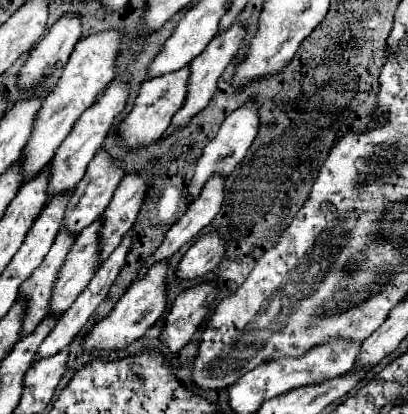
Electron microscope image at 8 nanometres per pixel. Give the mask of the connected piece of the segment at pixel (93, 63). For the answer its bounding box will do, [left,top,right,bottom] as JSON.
[19,31,121,183]

